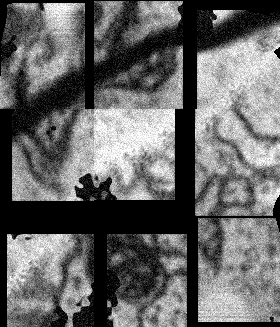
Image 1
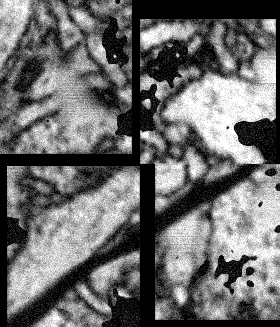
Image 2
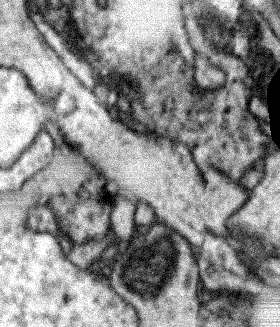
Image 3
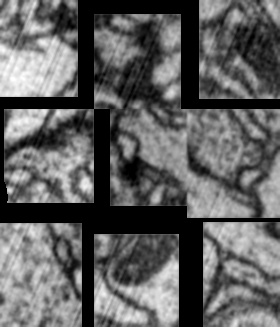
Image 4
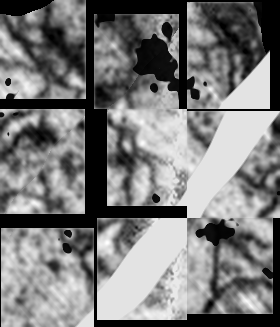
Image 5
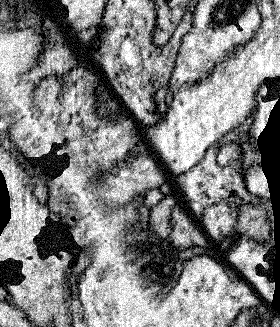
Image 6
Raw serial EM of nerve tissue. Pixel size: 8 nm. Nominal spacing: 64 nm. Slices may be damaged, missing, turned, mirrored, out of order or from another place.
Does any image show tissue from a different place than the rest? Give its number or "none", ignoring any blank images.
none

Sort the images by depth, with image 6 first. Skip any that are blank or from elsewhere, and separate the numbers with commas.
6, 1, 3, 5, 4, 2

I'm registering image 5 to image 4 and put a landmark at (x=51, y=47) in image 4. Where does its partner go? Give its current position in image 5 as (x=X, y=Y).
(x=34, y=55)

